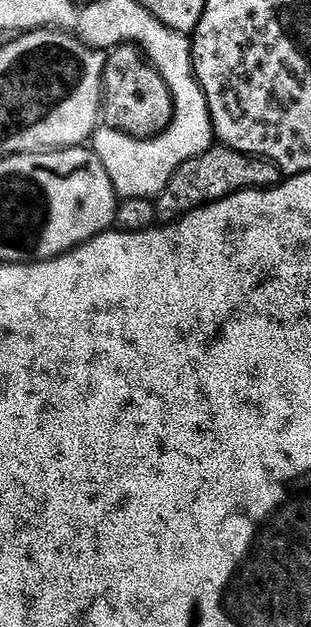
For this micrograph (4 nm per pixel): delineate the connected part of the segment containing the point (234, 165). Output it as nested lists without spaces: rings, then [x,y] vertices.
[[[213,146],[207,148],[200,156],[190,158],[172,175],[172,181],[156,200],[156,219],[160,222],[171,222],[185,216],[195,208],[204,208],[215,200],[224,200],[236,192],[275,188],[281,183],[282,173],[276,164],[243,156],[238,150]]]

